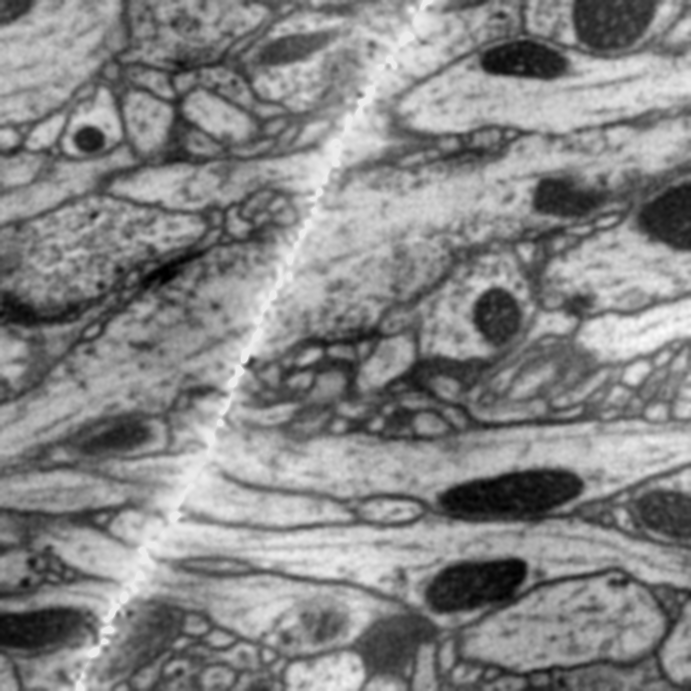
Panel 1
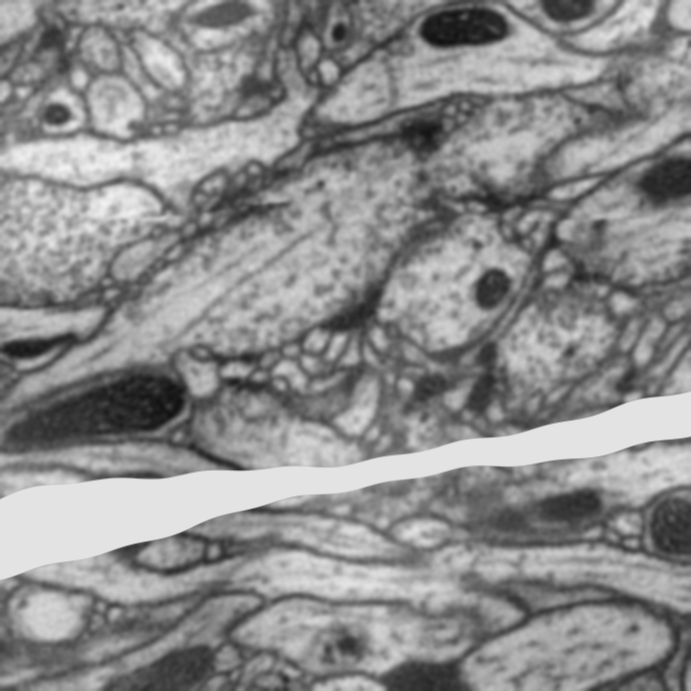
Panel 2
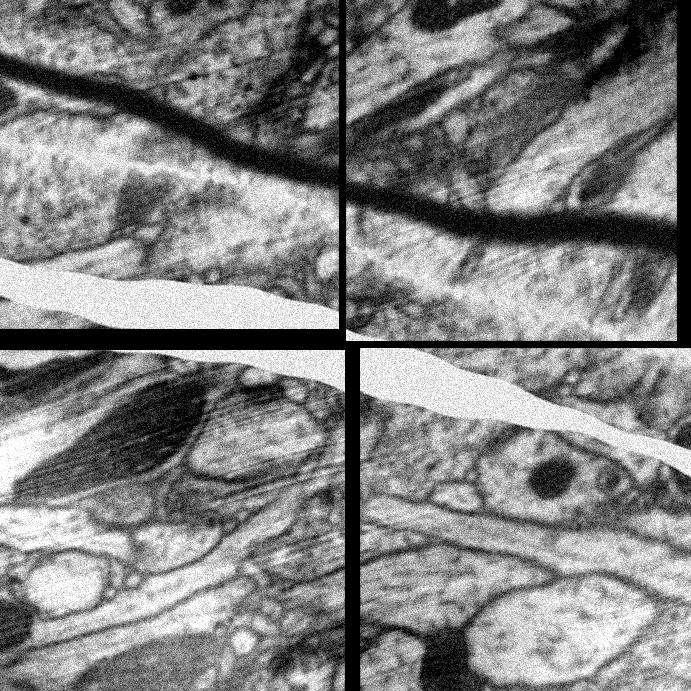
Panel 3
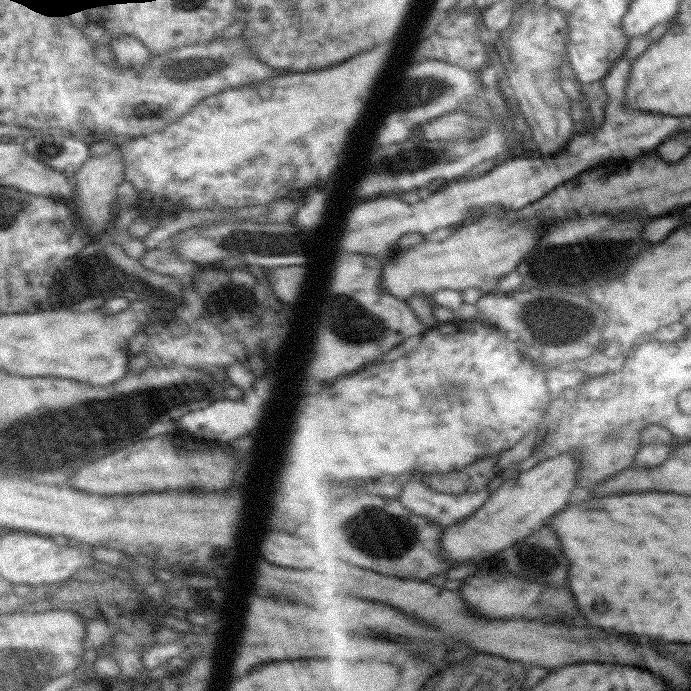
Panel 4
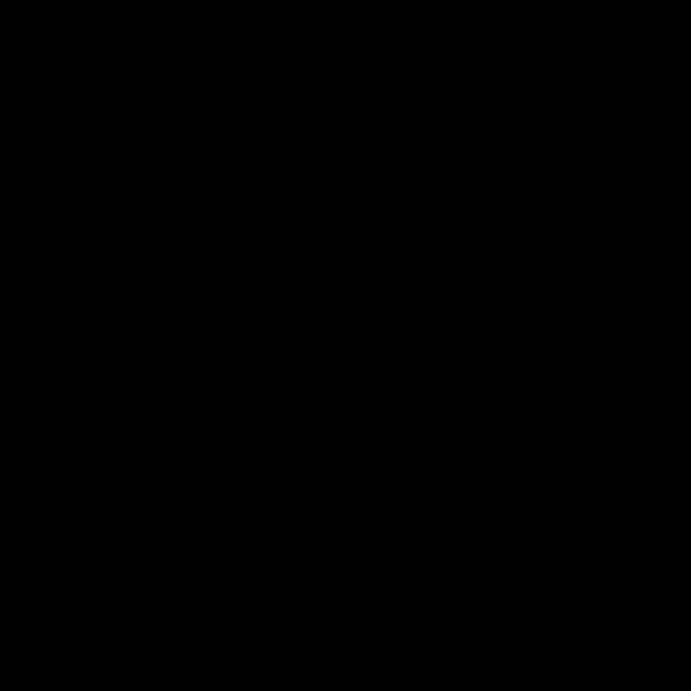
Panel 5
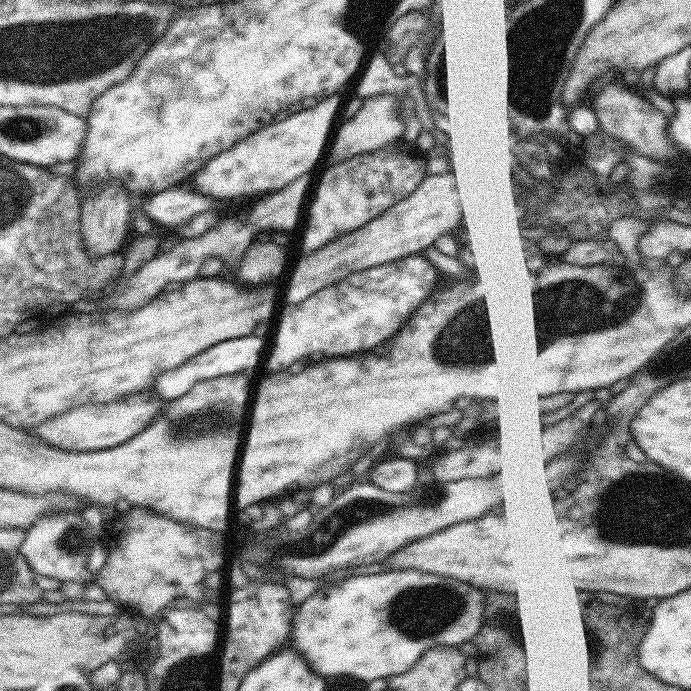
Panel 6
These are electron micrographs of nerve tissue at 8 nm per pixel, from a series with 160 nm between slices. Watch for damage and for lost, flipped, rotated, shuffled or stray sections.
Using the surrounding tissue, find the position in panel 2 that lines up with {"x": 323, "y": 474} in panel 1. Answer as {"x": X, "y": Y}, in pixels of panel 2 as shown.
{"x": 339, "y": 499}

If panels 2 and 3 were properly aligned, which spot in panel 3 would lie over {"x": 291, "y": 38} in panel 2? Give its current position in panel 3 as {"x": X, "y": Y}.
{"x": 295, "y": 25}

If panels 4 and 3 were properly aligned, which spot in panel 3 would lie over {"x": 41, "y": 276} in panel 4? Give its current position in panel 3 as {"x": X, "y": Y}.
{"x": 117, "y": 192}

